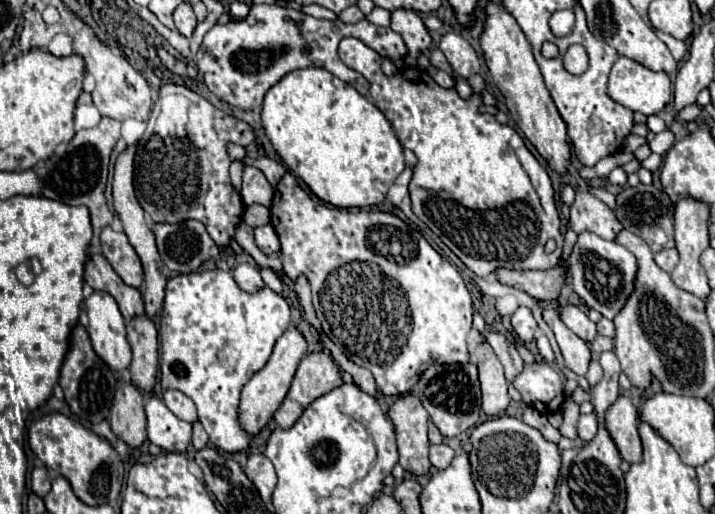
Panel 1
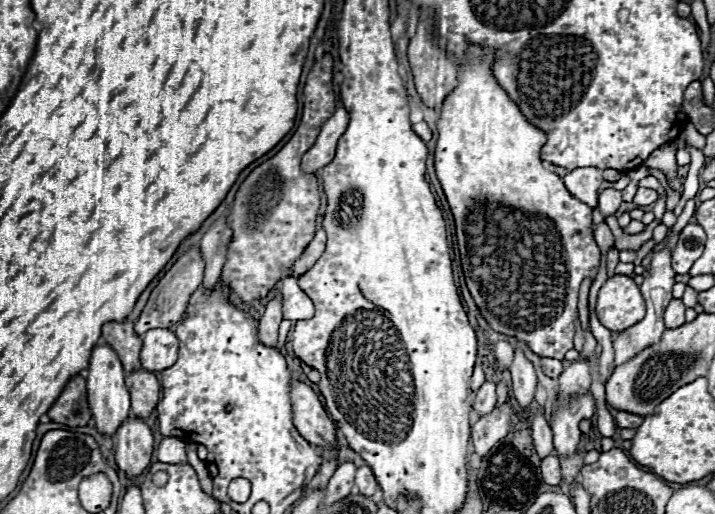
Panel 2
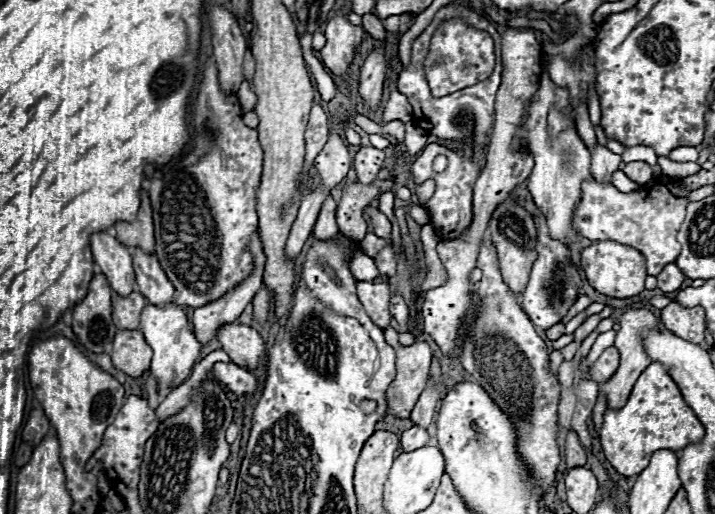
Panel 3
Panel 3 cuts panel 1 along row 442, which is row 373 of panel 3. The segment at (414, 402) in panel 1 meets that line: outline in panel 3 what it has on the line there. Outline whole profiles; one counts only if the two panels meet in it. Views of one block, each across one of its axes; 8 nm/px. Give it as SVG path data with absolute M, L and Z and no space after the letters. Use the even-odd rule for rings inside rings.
M418 340L412 346L400 346L396 350L398 374L386 390L388 416L408 418L410 410L418 402L432 364L432 350L426 342Z

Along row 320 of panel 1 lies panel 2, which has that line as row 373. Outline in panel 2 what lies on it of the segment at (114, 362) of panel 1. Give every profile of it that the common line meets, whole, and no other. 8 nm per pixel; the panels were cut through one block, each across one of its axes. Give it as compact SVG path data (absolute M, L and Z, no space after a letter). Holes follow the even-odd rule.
M96 344L92 350L90 366L88 366L88 404L96 420L96 428L102 434L112 436L118 426L128 418L130 414L130 394L124 384L124 370L118 354L108 344Z

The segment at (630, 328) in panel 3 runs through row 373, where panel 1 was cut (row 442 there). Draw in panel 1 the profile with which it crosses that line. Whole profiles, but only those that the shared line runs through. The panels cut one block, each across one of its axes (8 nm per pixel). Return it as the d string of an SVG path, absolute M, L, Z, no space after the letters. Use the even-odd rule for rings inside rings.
M620 396L610 408L608 408L608 430L612 440L616 442L620 456L628 464L642 462L642 440L638 434L638 420L636 420L636 408L630 402L630 398Z

